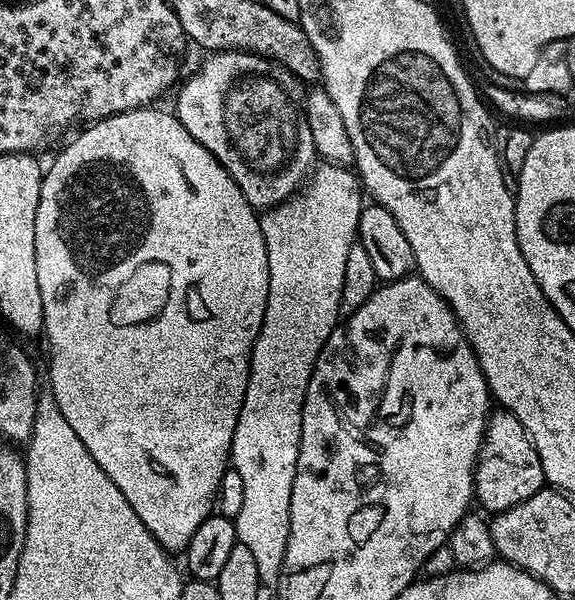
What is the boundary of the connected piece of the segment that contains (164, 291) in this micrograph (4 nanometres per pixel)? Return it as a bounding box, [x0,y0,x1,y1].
[35,107,269,551]

